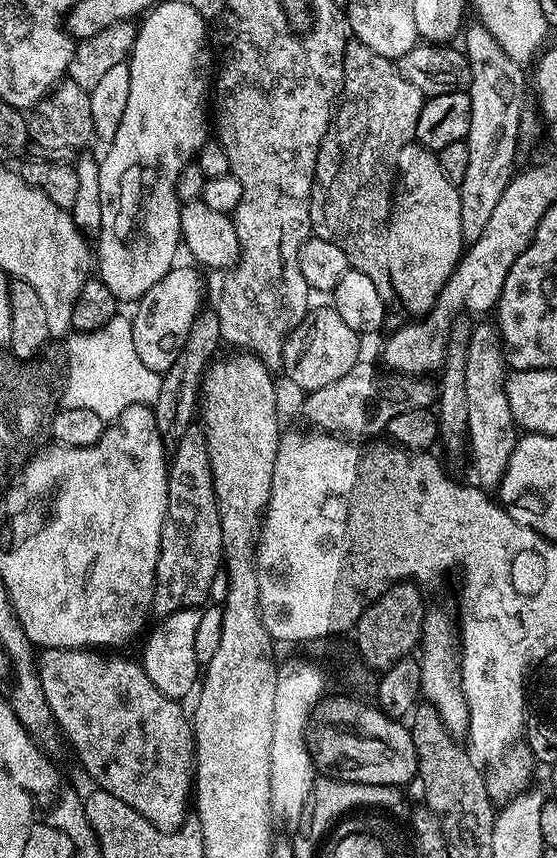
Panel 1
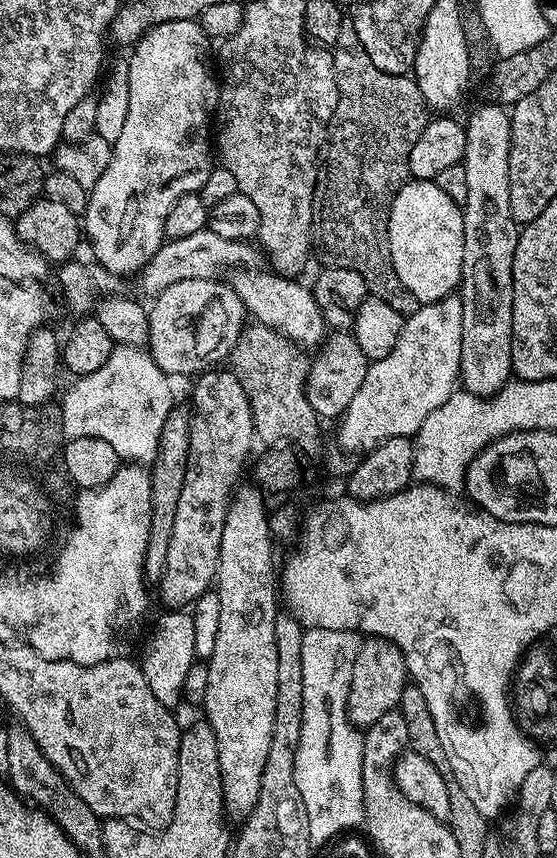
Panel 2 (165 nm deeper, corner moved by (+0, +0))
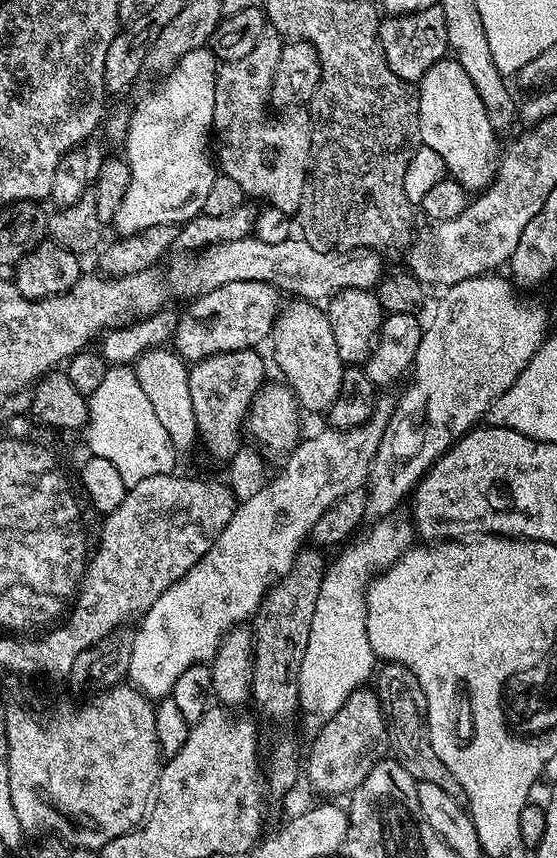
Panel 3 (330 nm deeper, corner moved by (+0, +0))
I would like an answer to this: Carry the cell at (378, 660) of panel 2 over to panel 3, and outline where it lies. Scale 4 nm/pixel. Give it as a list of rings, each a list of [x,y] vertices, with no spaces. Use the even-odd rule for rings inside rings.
[[[367,687],[357,688],[354,694],[350,694],[350,698],[346,698],[346,702],[342,702],[339,710],[325,724],[319,725],[317,732],[320,733],[313,738],[312,745],[308,748],[308,760],[306,756],[306,780],[308,776],[309,782],[324,795],[321,796],[324,798],[347,797],[355,788],[362,786],[362,778],[366,778],[366,774],[370,774],[370,770],[374,770],[374,766],[379,760],[385,759],[390,748],[384,705],[376,696],[375,691],[369,690]]]

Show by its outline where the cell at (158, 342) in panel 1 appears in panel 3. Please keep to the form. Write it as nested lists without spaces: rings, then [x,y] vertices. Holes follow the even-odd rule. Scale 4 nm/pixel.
[[[226,282],[226,286],[218,286],[218,290],[210,290],[210,294],[197,296],[176,318],[174,348],[185,361],[205,360],[214,354],[222,354],[230,350],[256,348],[267,341],[272,334],[272,325],[282,309],[281,293],[266,282]]]

